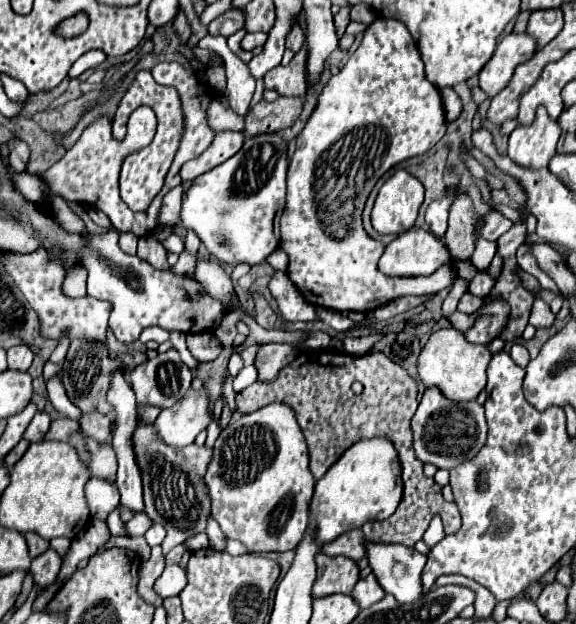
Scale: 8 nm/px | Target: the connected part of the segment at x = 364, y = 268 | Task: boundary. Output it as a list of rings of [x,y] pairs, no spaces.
[[[378,17],[364,31],[360,47],[348,59],[344,69],[340,69],[340,73],[326,83],[312,117],[296,139],[296,153],[288,167],[288,195],[286,209],[280,221],[280,247],[290,255],[290,265],[286,271],[290,281],[298,287],[300,293],[312,291],[314,305],[322,305],[340,313],[370,313],[392,299],[404,295],[440,293],[442,289],[454,283],[454,279],[458,277],[454,263],[438,267],[428,277],[382,275],[376,263],[384,251],[384,245],[380,241],[370,239],[362,229],[362,209],[376,181],[390,167],[410,157],[428,153],[442,139],[444,131],[446,119],[444,107],[440,103],[440,91],[432,83],[428,83],[420,51],[410,31],[404,27],[404,23],[396,19]]]

